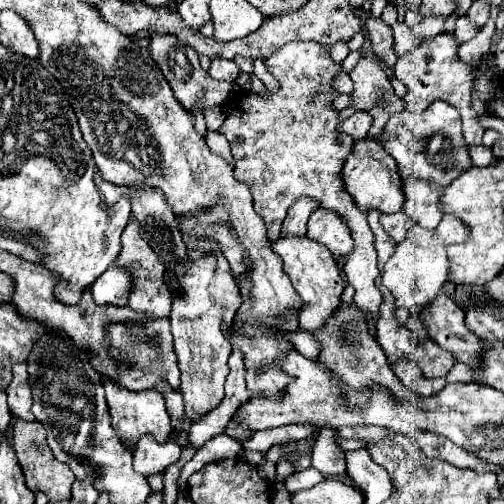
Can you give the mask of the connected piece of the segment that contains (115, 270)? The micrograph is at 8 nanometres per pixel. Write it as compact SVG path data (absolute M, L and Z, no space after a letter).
M110 266L90 288L92 298L98 306L126 306L130 292L130 272L124 266Z

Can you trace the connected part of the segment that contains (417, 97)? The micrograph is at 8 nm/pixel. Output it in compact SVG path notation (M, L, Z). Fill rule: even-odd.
M440 34L432 42L426 42L418 46L416 50L408 52L404 58L400 58L394 66L396 78L406 86L404 96L404 110L408 112L422 112L428 108L434 100L444 100L452 104L464 122L464 140L468 146L476 146L482 140L484 128L478 124L478 114L470 108L470 92L472 92L472 72L470 64L460 62L458 58L458 44L454 36Z

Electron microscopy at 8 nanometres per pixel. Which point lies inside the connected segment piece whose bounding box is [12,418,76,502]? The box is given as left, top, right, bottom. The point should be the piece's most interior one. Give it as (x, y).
(43, 472)

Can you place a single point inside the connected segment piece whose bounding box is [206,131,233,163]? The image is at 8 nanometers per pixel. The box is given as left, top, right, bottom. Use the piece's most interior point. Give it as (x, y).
(219, 145)

